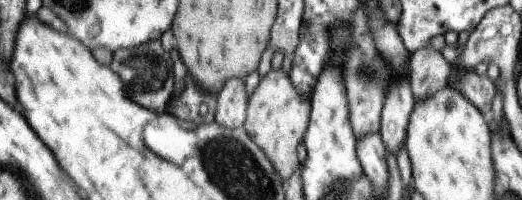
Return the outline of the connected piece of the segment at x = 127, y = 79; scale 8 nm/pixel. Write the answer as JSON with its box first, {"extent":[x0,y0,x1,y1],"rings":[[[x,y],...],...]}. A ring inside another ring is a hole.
{"extent":[112,41,176,113],"rings":[[[152,41],[146,45],[134,47],[134,49],[120,49],[113,53],[112,71],[122,75],[124,79],[124,91],[128,97],[140,103],[151,111],[164,113],[176,88],[175,62],[162,47],[162,41]]]}

